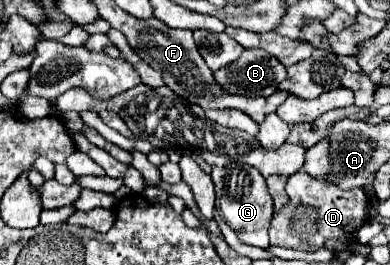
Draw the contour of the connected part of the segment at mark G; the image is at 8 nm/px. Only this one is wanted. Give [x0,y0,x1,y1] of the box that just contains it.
[212,163,274,249]

